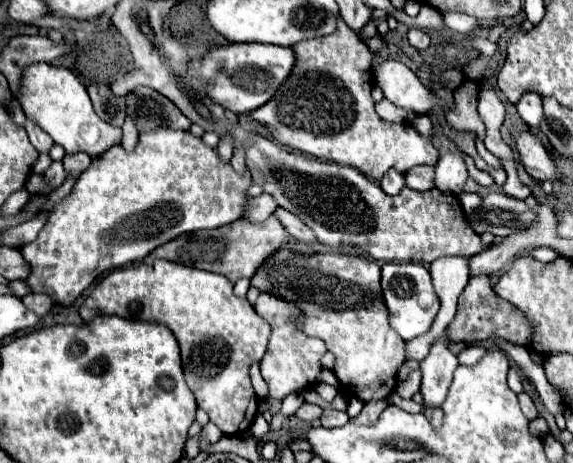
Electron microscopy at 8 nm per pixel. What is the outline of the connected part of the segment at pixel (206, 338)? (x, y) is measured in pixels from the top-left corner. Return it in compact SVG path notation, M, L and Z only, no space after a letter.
M165 259L155 261L153 265L141 263L133 267L123 267L111 271L101 283L97 283L89 293L89 297L79 307L79 315L83 317L85 323L91 321L95 315L99 315L99 311L105 315L117 315L131 321L165 323L179 341L185 381L189 389L195 393L197 405L207 411L209 419L225 435L241 435L243 431L249 429L259 407L259 399L251 387L249 367L251 363L263 359L271 327L269 323L265 323L265 319L261 319L255 313L255 309L245 297L237 297L233 293L233 283L229 279L223 279L223 275L191 269L187 265Z

